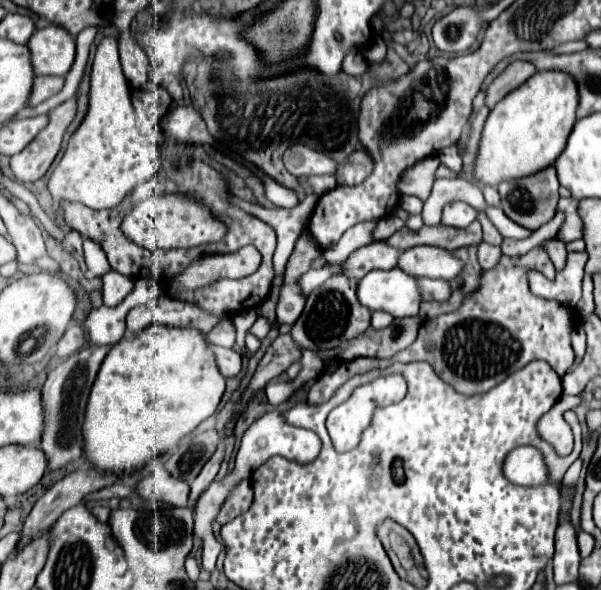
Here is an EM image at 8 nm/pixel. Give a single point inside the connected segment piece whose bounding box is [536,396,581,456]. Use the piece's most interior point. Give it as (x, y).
(551, 427)

